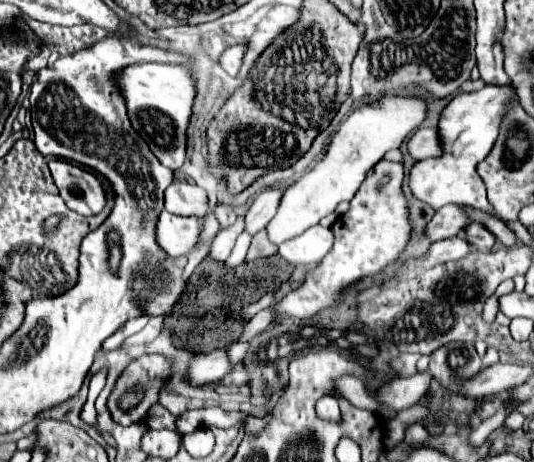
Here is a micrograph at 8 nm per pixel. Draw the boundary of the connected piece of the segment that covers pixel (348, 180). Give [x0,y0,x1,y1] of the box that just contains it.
[267,95,427,243]

